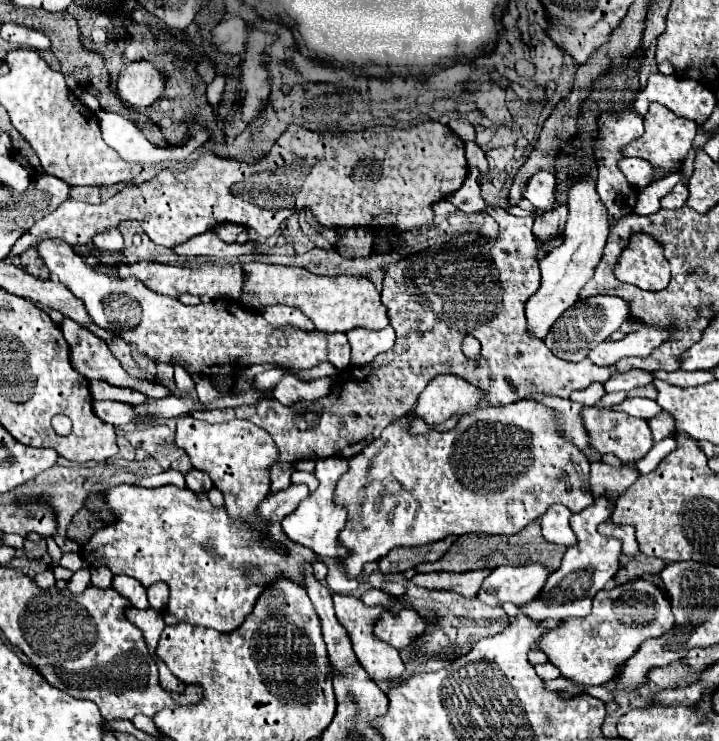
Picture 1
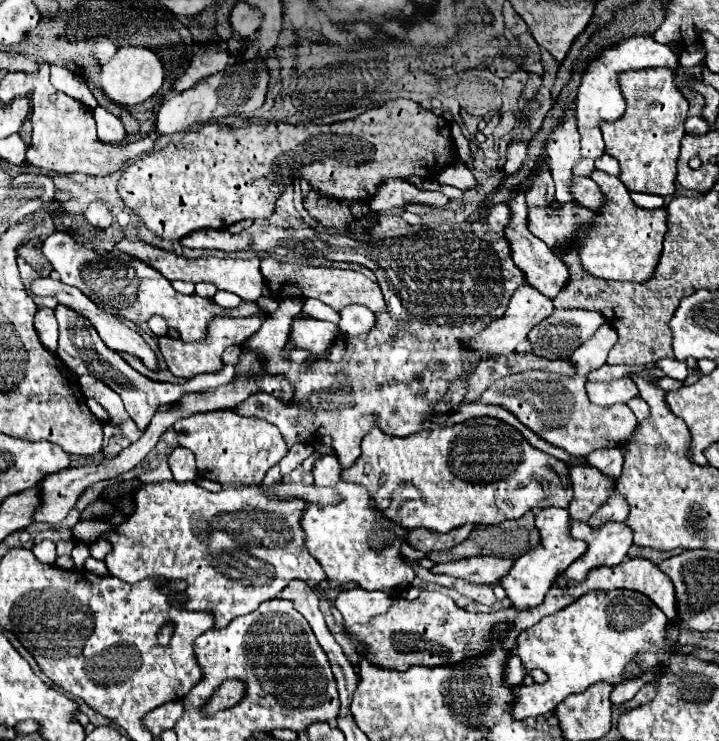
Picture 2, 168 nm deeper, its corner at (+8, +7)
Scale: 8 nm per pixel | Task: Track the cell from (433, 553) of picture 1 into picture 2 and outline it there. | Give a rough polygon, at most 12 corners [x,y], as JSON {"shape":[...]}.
{"shape":[[472,525],[446,535],[426,529],[408,531],[406,543],[424,553],[462,543]]}

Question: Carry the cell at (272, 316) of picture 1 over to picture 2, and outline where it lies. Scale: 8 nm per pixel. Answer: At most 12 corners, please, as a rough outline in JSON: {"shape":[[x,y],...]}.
{"shape":[[306,299],[302,313],[338,323],[340,315],[318,299]]}

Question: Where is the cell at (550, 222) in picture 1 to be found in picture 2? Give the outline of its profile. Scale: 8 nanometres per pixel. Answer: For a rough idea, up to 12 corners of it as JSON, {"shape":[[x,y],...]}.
{"shape":[[548,165],[534,177],[526,203],[546,207],[554,201]]}

